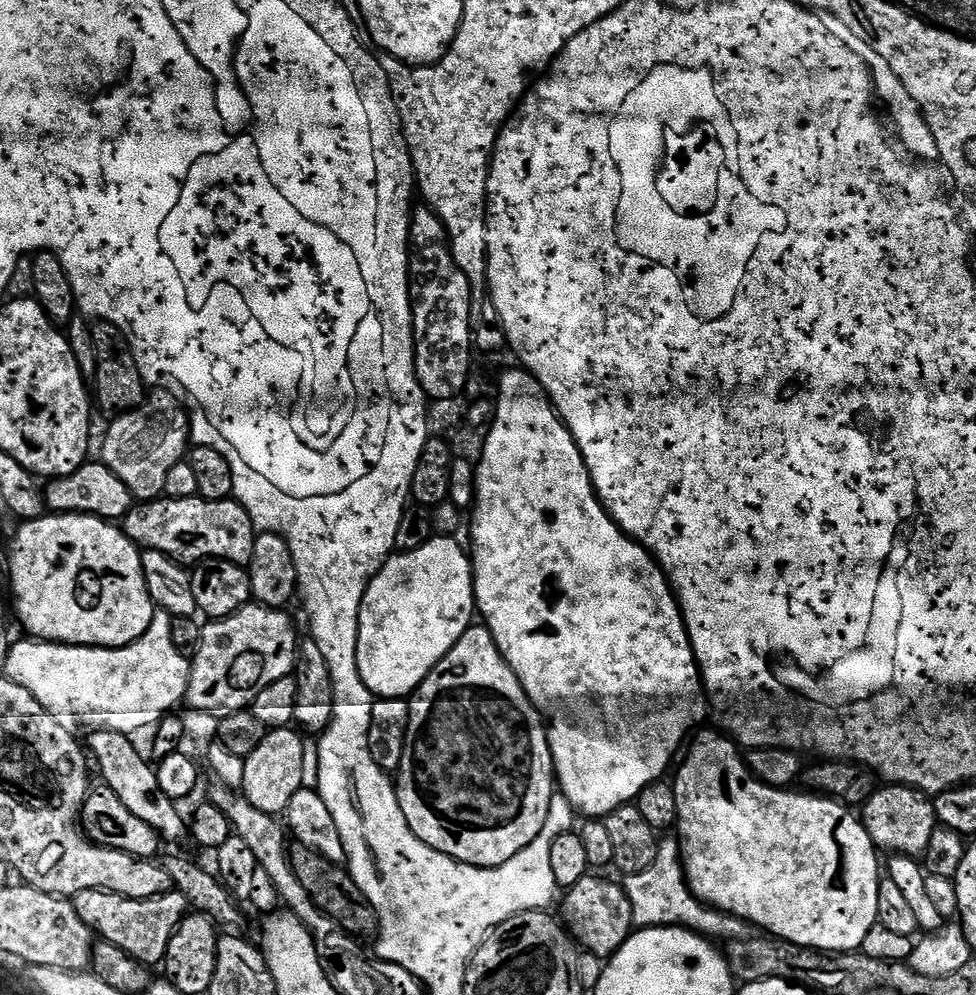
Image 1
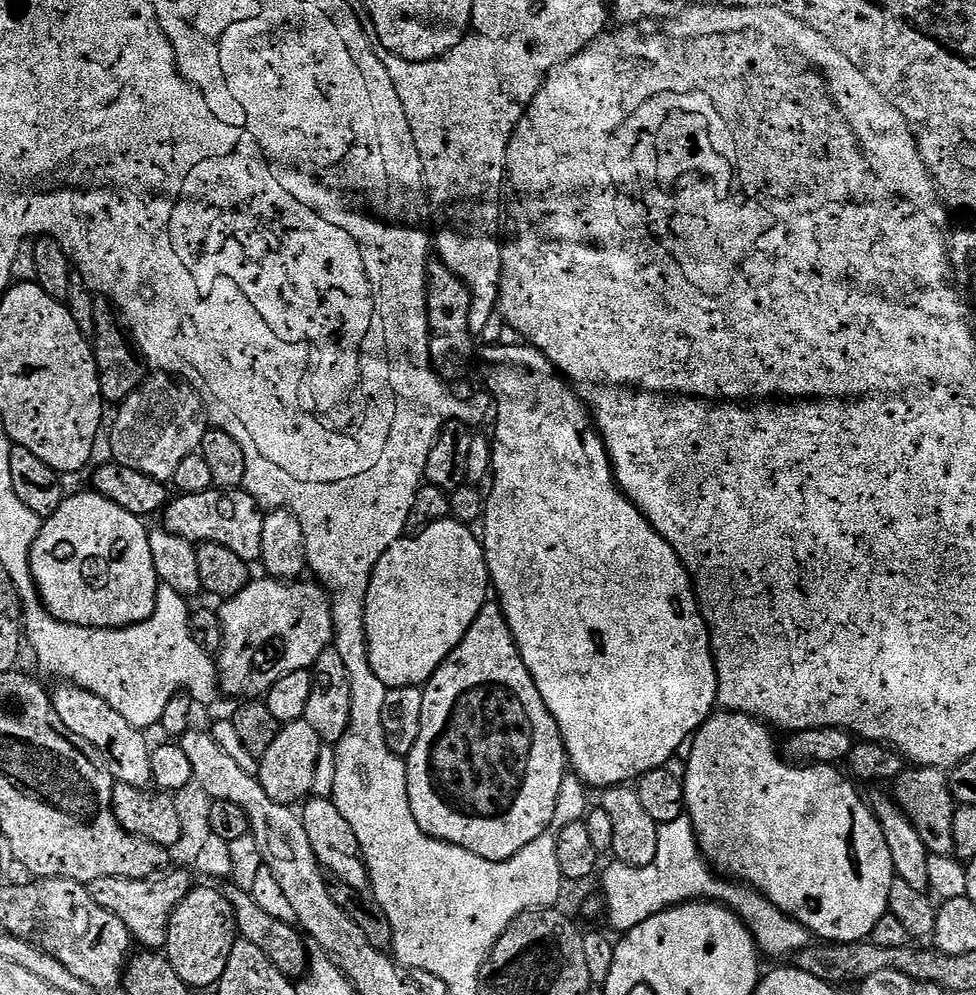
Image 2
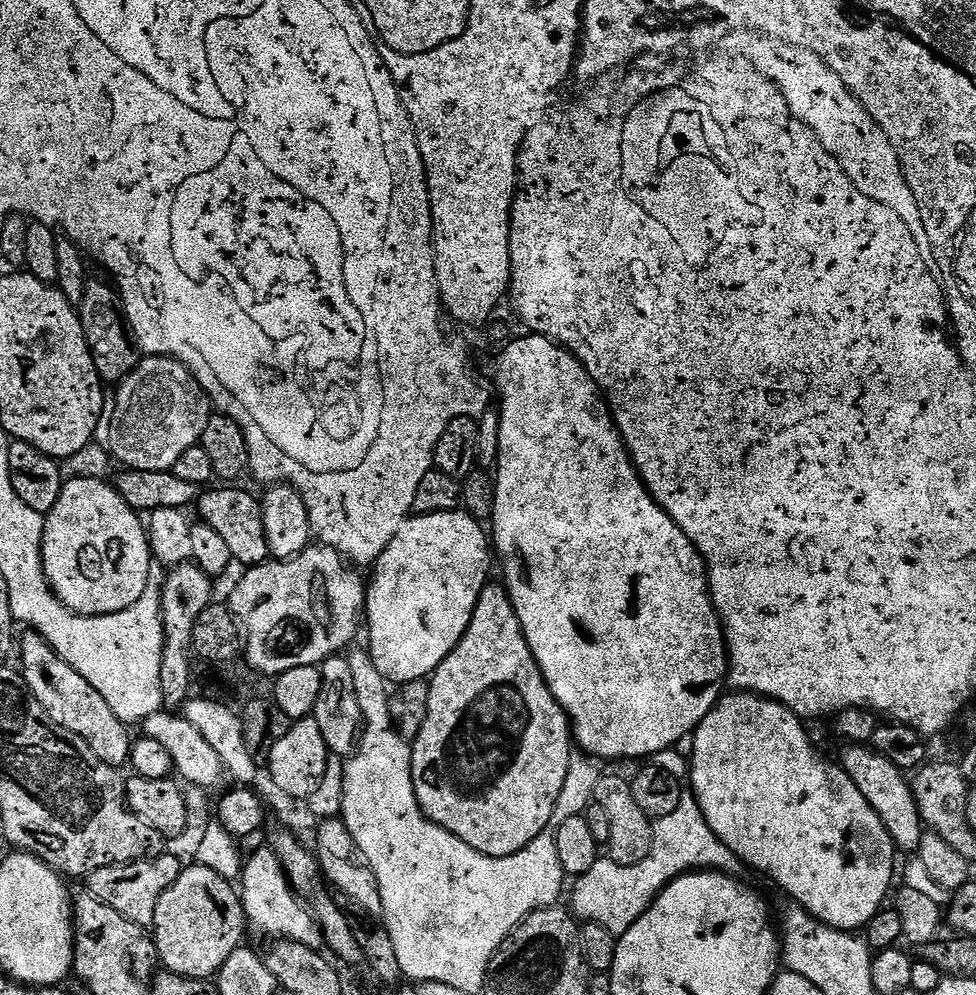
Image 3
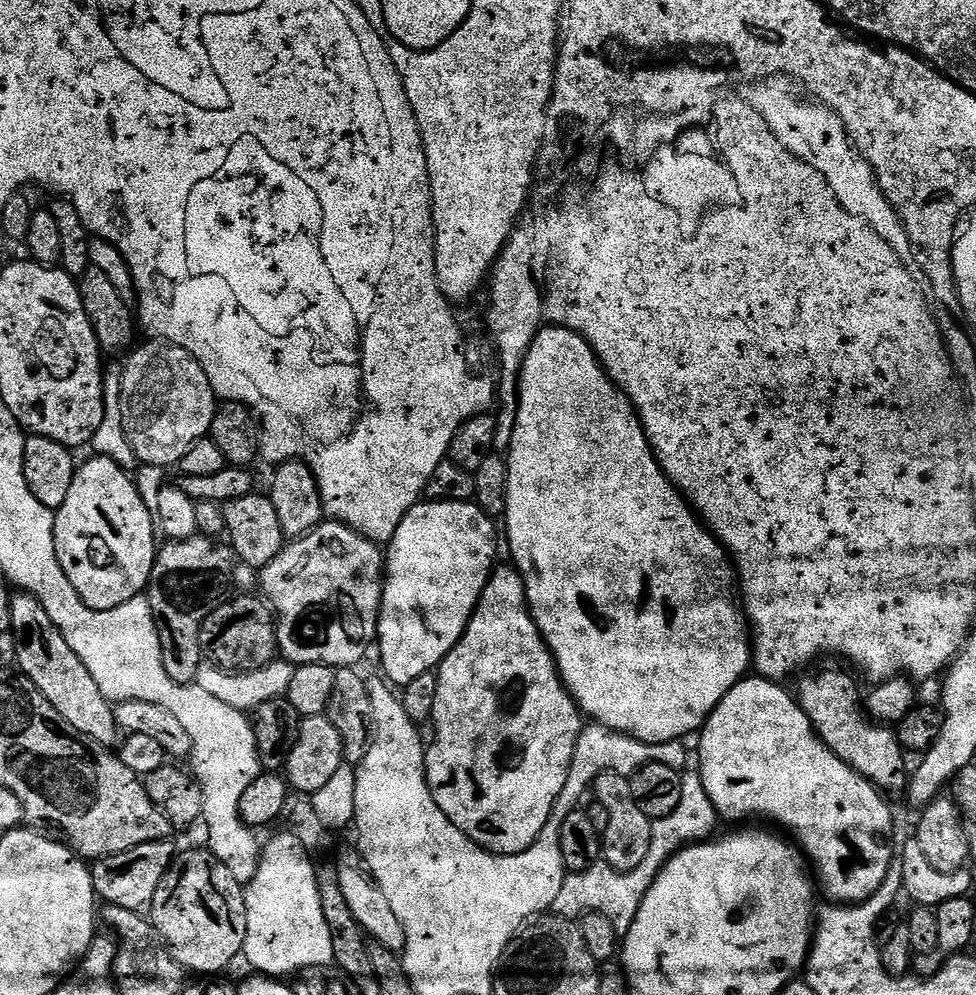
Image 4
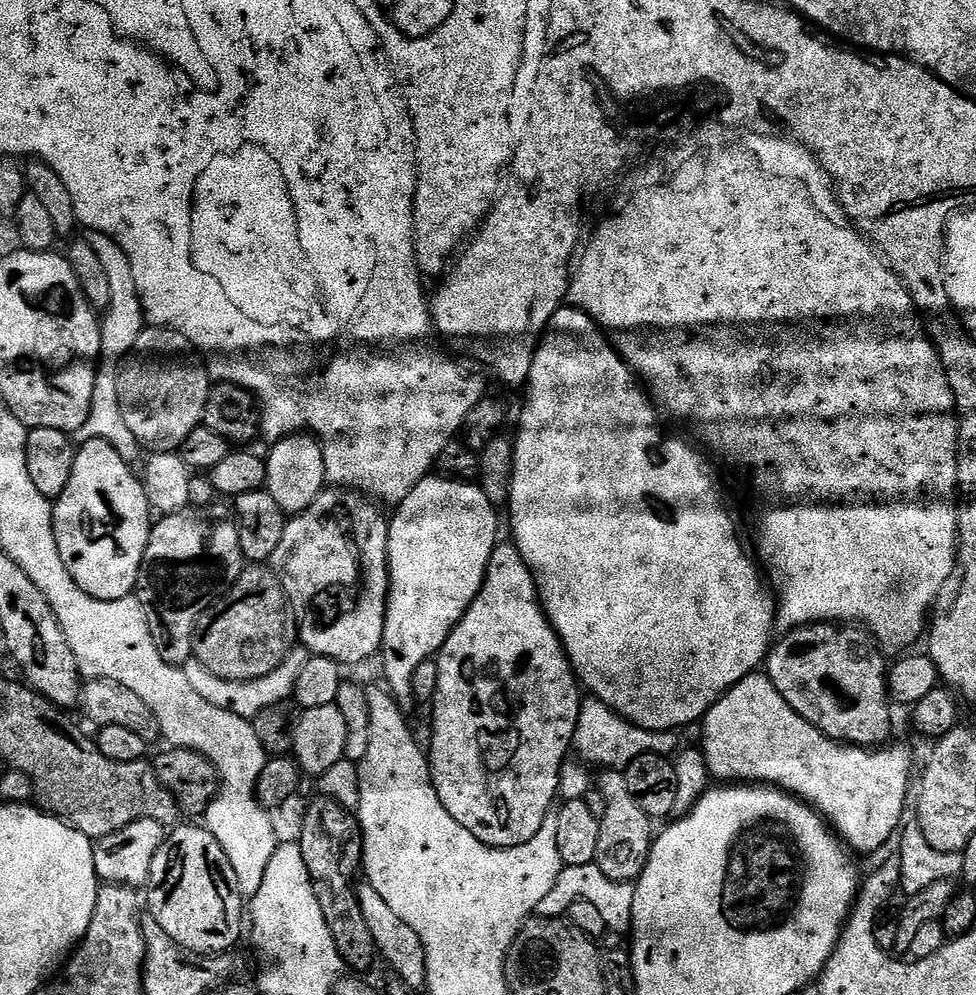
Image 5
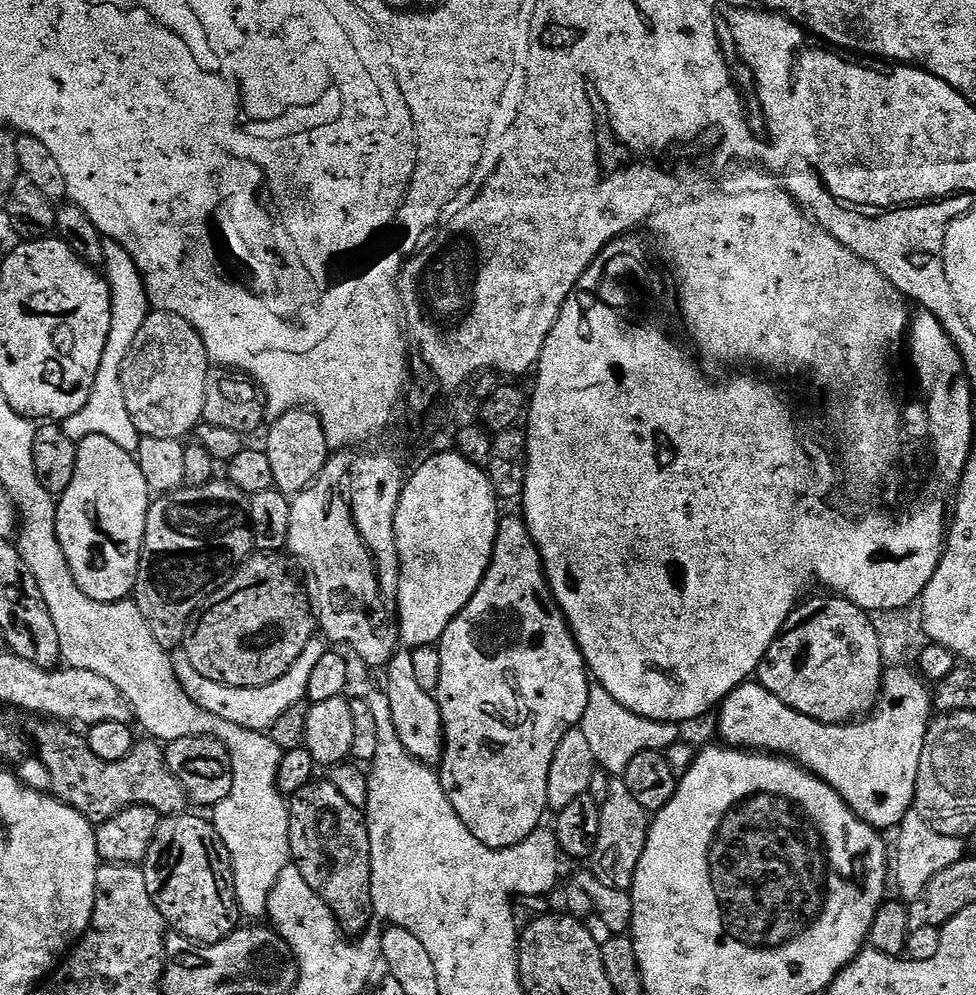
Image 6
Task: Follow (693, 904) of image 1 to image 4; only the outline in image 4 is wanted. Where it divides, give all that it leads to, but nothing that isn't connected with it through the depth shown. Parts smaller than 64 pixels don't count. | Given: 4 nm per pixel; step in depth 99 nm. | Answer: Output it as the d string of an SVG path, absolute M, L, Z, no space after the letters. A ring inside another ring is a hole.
M685 771L681 784L682 798L679 799L678 806L666 817L652 821L653 833L646 858L629 872L619 872L605 862L597 862L584 872L565 875L562 890L558 890L558 898L554 898L552 903L551 911L555 915L580 918L585 912L597 912L610 918L610 926L614 926L614 930L621 938L627 936L638 914L638 906L642 906L642 898L646 898L650 886L663 870L665 862L681 848L707 841L715 833L712 831L716 828L718 813L714 802L710 802L710 794L706 794L706 786L699 771Z

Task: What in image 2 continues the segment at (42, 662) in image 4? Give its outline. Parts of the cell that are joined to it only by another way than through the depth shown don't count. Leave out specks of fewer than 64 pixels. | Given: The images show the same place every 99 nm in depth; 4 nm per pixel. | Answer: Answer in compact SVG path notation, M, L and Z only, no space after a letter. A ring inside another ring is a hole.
M67 682L59 686L61 688L57 692L51 693L52 705L58 718L62 718L62 722L66 722L67 728L74 730L78 738L86 738L86 742L94 746L96 755L110 770L113 781L147 789L152 784L152 748L144 737L147 735L126 722L126 718L122 718L122 714L118 714L114 706L98 698L98 694L87 692L86 689Z

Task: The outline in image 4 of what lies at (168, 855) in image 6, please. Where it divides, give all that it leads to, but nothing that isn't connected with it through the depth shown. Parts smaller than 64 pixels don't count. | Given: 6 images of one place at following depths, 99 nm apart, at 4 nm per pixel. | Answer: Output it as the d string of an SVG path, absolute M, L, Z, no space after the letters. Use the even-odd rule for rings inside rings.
M201 846L193 852L181 851L172 861L172 867L162 878L150 905L150 919L157 934L163 938L164 947L189 973L220 974L235 956L239 957L246 942L246 902L245 885L240 884L226 870L223 862L207 847Z

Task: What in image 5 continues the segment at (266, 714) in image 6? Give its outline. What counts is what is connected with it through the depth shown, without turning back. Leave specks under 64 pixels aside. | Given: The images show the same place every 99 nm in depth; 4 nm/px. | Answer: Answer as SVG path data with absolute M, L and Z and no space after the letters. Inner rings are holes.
M293 647L290 655L282 662L282 666L278 666L278 670L253 680L218 678L218 674L210 674L210 670L206 670L206 666L202 666L202 662L198 662L195 658L189 658L183 664L182 671L201 700L206 701L210 706L218 706L218 710L226 710L232 716L240 717L241 721L248 722L258 714L262 714L262 710L266 710L268 706L281 704L295 693L298 674L302 674L302 666L306 666L309 655L307 648Z

